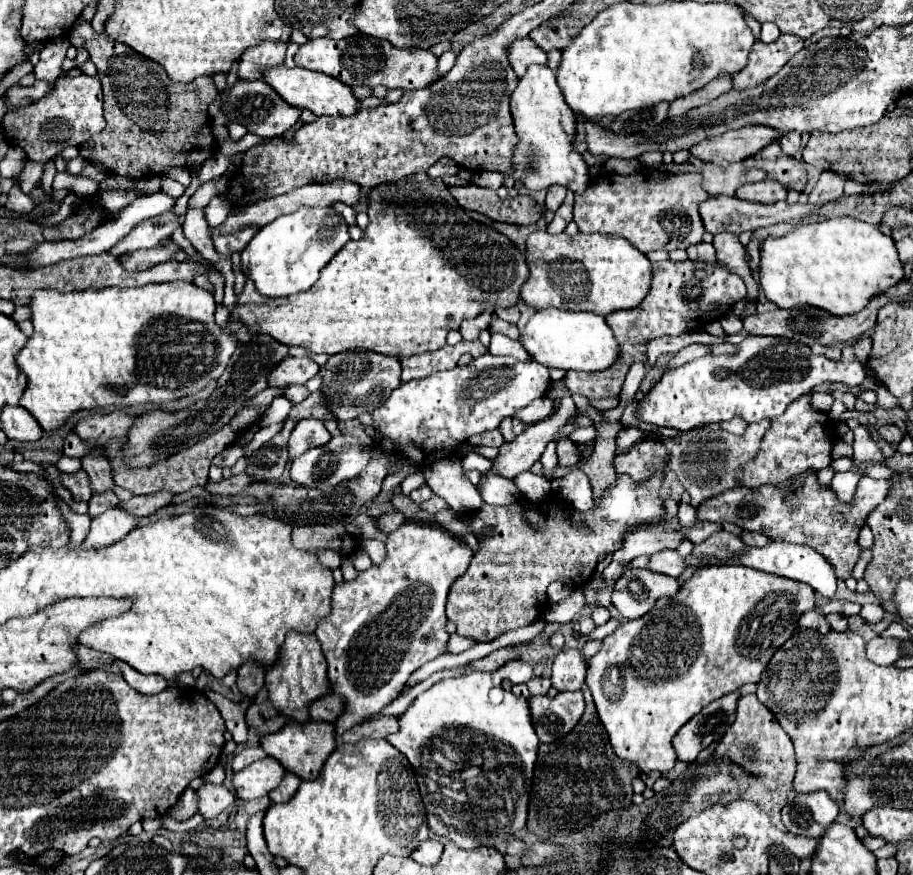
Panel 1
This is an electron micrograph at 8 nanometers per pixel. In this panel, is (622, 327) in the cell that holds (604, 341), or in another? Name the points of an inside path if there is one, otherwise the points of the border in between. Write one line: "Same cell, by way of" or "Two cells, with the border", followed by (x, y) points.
Two cells, with the border (567, 371), (602, 371), (614, 364), (619, 354), (619, 346), (612, 329), (606, 324), (605, 317)

